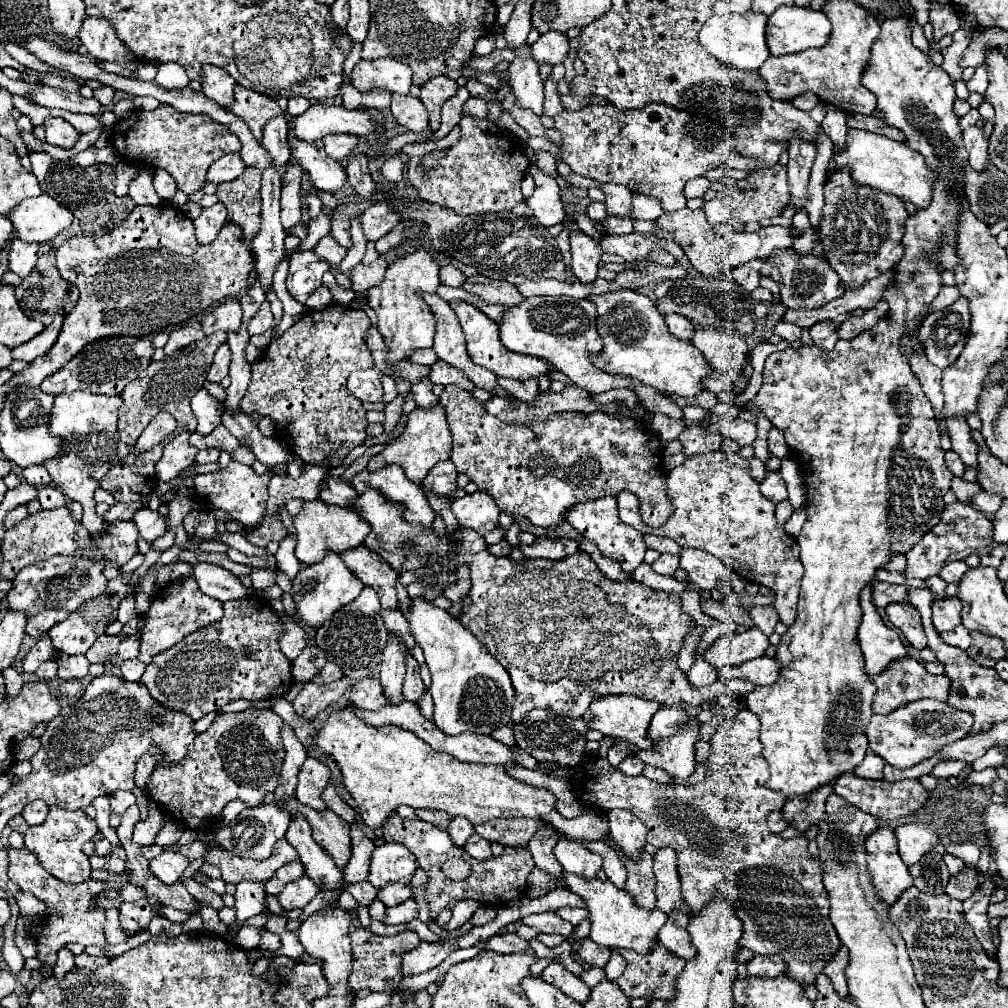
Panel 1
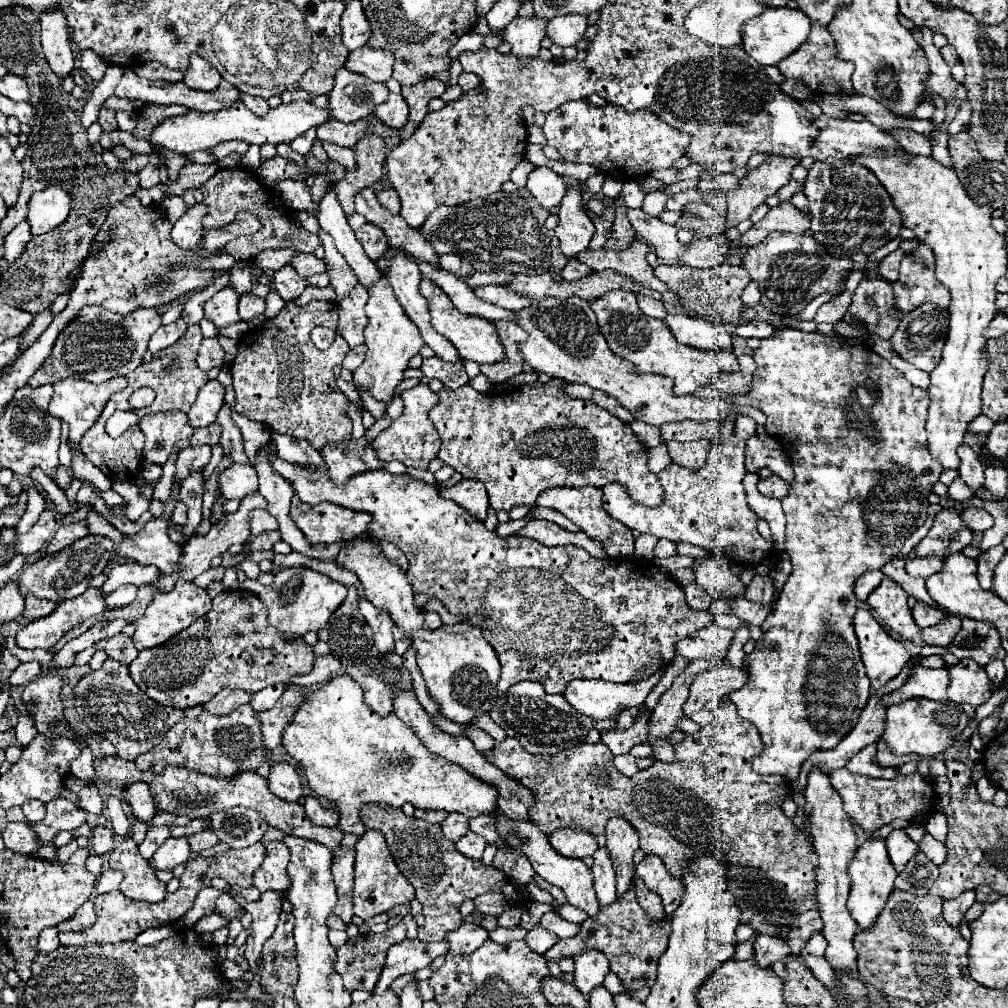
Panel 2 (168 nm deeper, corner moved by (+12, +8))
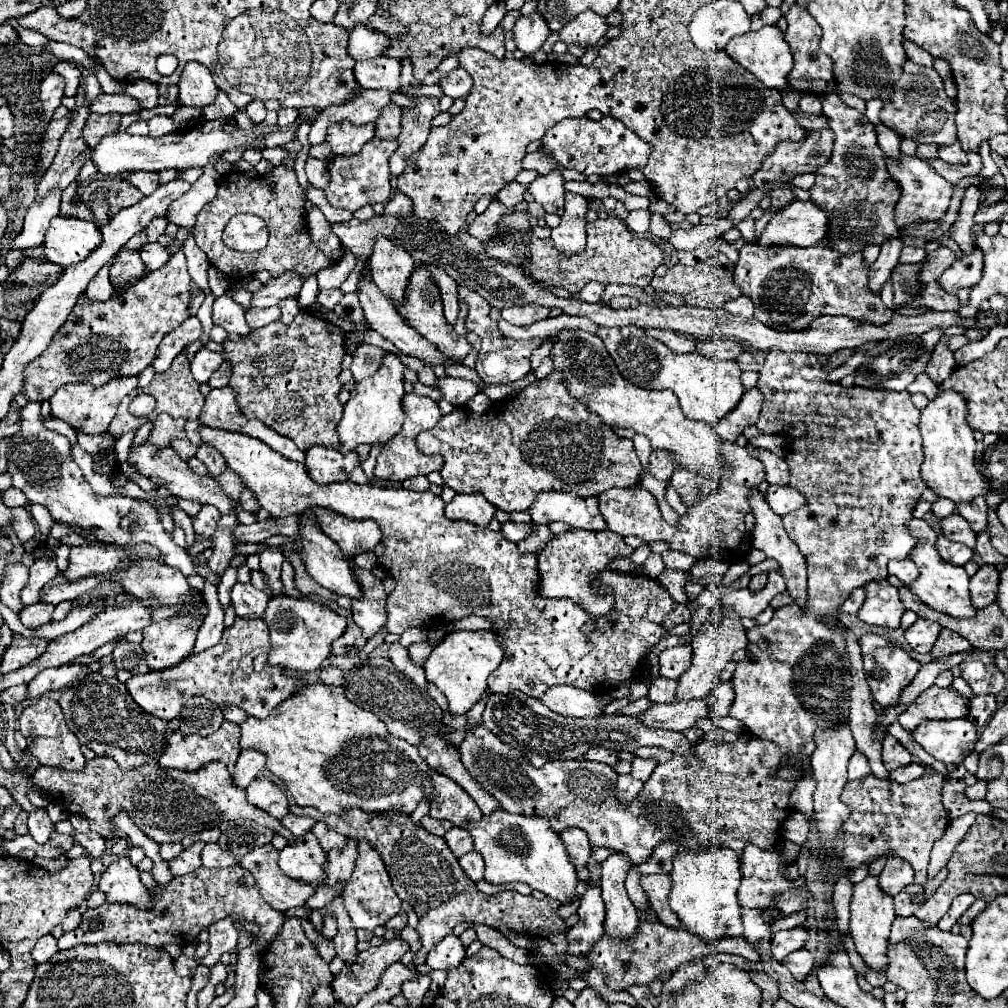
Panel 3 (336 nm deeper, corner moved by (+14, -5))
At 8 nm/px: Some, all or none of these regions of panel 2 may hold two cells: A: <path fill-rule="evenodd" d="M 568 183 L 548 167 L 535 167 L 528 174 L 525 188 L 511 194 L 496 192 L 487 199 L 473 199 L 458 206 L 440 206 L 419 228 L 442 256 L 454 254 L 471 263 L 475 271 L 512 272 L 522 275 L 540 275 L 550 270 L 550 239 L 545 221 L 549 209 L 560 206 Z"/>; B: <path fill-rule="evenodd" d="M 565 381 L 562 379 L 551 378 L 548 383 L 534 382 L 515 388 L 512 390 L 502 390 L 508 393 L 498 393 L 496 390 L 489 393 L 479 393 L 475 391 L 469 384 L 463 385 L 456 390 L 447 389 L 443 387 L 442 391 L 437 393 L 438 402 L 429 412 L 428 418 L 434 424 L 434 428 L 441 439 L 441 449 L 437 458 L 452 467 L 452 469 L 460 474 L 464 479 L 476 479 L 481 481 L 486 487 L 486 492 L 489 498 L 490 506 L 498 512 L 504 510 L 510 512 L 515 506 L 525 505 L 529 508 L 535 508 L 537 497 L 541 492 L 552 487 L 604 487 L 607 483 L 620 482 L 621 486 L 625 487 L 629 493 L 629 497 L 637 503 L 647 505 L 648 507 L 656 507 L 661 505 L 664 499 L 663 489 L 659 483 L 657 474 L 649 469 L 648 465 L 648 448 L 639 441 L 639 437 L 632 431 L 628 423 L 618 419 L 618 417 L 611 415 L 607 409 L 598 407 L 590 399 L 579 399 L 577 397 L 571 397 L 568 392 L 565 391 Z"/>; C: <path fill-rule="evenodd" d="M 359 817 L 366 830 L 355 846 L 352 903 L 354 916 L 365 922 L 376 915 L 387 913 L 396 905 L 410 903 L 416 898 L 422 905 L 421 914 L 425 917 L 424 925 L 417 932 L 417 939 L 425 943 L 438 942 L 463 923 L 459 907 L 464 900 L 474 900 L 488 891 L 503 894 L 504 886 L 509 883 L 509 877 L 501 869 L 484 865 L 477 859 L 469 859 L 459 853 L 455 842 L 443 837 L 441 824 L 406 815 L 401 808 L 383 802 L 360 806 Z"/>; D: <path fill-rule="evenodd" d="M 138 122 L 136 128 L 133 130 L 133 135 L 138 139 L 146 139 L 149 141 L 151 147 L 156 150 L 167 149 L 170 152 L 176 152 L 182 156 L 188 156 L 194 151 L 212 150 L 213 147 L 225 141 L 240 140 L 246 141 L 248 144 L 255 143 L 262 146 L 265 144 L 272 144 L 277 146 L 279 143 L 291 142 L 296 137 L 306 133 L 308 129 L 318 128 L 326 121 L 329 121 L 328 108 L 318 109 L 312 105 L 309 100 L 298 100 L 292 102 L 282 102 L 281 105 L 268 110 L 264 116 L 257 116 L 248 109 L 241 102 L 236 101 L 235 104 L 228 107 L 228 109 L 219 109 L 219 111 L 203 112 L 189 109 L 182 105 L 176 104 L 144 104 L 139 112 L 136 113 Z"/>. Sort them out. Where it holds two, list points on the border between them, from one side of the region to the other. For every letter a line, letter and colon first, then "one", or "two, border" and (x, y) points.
A: two, border (525, 188), (536, 199), (548, 210)
B: one
C: two, border (366, 829), (379, 830), (383, 834), (391, 857), (401, 874), (411, 884), (415, 897)
D: two, border (189, 110), (164, 119), (150, 133), (147, 139)

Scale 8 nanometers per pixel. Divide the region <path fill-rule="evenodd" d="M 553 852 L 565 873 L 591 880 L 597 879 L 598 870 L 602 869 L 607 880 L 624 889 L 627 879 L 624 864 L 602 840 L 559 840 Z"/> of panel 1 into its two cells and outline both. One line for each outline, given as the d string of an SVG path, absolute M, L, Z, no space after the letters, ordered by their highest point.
M579 839L578 842L587 847L591 853L596 853L602 857L601 869L604 870L607 880L610 880L617 888L624 889L627 872L621 859L618 858L618 854L602 840Z
M559 840L553 852L565 873L571 873L586 880L597 879L598 870L602 866L602 857L591 853L578 841Z

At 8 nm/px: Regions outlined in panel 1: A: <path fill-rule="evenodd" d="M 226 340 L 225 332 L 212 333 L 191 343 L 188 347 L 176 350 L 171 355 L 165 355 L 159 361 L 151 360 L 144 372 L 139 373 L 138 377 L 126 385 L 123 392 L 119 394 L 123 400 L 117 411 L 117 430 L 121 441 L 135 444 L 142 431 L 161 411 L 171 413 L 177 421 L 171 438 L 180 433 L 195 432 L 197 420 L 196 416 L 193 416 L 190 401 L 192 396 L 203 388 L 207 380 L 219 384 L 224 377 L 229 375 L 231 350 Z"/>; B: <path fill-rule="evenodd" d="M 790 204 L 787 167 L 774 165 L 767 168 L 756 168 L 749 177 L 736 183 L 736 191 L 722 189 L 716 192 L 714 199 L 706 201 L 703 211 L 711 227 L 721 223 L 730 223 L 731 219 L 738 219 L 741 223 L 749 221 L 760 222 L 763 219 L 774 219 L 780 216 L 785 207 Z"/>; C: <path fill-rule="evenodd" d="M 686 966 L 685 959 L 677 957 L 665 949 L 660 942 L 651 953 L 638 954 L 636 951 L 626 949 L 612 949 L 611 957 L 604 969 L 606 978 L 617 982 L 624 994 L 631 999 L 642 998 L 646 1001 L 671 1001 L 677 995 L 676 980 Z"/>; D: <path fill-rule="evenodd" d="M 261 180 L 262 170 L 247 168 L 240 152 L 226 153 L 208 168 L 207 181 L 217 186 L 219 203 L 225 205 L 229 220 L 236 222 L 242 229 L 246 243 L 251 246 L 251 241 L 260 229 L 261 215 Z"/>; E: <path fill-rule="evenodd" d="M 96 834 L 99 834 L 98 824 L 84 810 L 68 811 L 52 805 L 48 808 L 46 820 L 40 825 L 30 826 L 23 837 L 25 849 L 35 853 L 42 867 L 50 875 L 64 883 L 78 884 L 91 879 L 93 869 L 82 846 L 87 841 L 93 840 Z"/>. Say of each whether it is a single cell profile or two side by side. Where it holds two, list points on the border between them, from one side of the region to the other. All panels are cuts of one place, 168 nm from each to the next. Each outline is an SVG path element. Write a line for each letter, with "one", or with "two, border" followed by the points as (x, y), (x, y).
A: two, border (225, 343), (215, 351), (205, 374), (207, 379)
B: one
C: two, border (619, 950), (618, 952), (626, 961), (626, 964), (617, 981)
D: two, border (247, 168), (234, 179), (218, 185)
E: one

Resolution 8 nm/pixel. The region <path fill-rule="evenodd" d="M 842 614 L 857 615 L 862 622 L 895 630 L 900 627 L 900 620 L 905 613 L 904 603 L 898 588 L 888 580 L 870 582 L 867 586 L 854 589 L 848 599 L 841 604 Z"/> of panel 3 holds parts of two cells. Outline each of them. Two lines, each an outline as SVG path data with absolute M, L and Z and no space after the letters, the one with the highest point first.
M888 580L870 582L863 588L866 589L866 598L857 617L873 627L891 630L901 628L900 620L905 609L898 588L889 584Z
M860 587L854 589L848 599L841 604L840 611L842 614L853 614L857 615L858 610L862 607L862 604L865 602L866 598L866 589Z

